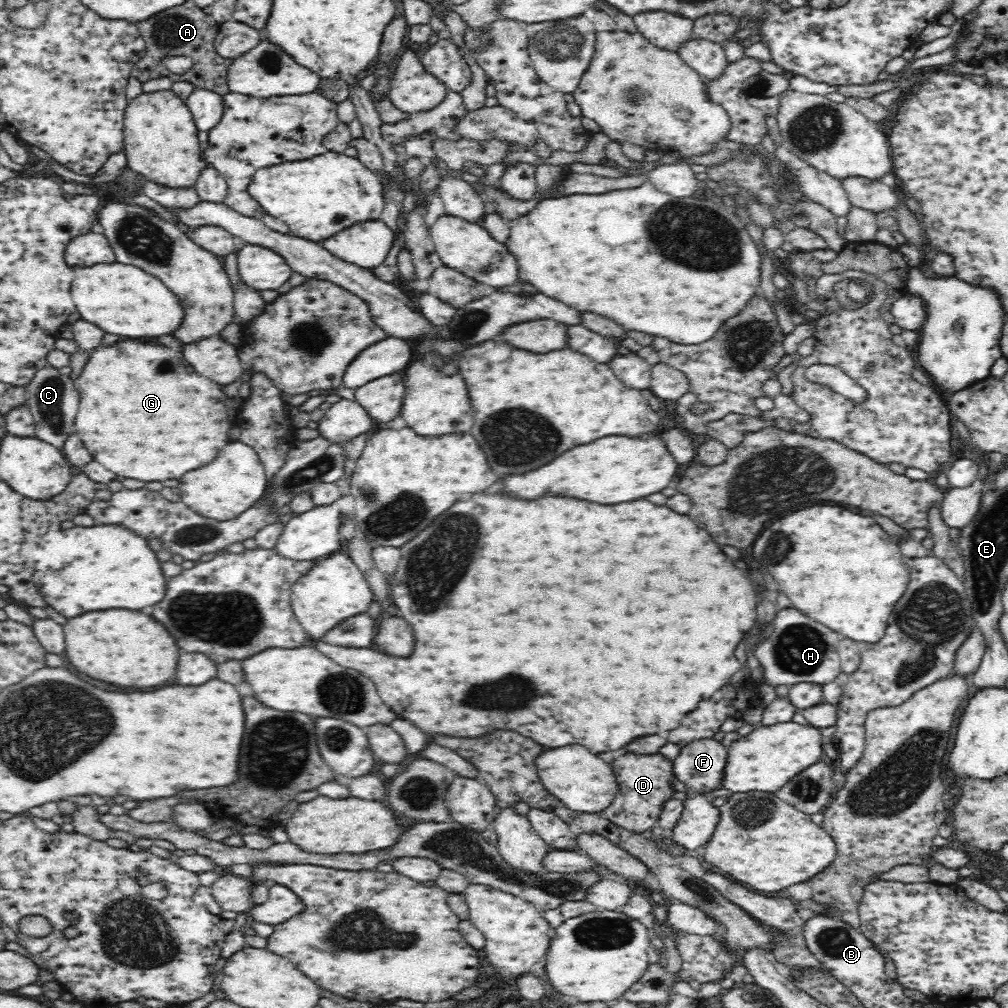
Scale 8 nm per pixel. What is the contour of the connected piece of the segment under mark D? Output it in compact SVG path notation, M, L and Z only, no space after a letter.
M626 754L620 760L612 764L616 780L618 780L618 792L608 808L602 810L599 815L616 826L628 830L634 834L642 834L657 824L657 818L665 800L674 794L672 789L672 760L666 760L660 754L654 756L634 756Z

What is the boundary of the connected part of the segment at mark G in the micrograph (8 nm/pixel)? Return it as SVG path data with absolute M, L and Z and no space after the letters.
M134 340L118 342L96 350L74 386L80 396L80 410L74 418L74 432L84 442L96 462L120 478L142 482L176 480L182 474L210 464L216 454L230 442L226 400L218 400L218 388L194 372L192 366L170 366L170 358L180 358L182 352L140 344Z

